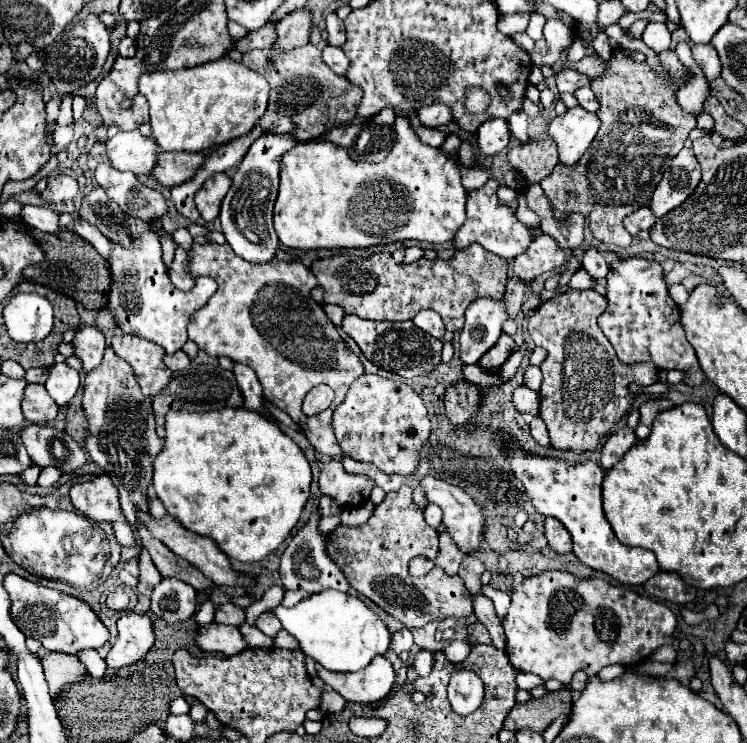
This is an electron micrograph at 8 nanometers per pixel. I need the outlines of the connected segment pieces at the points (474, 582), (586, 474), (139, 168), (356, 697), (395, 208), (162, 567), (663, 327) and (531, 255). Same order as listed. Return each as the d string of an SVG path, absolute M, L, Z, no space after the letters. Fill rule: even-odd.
M468 554L468 558L462 560L462 566L460 566L460 576L464 580L464 586L468 588L470 594L480 594L482 592L482 582L480 582L480 576L484 574L484 564L474 558L472 554Z
M502 438L502 454L506 456L512 476L522 484L526 498L532 502L538 514L554 516L560 520L574 540L574 554L586 566L610 574L614 580L622 584L644 584L652 578L660 566L652 550L624 546L612 532L604 510L602 510L602 480L606 470L594 462L586 460L582 464L570 466L564 460L548 458L524 450L512 438Z
M138 130L118 132L106 142L106 152L116 170L134 172L136 176L146 176L160 152L158 144L152 138L144 138Z
M376 656L366 668L352 674L330 672L326 668L320 668L320 664L316 664L316 672L324 680L324 684L336 690L342 698L362 704L382 700L396 680L394 668L384 656Z
M404 116L396 118L396 144L390 150L390 154L374 164L374 162L354 162L348 152L342 146L336 146L332 142L300 142L296 148L292 148L290 152L286 152L280 160L280 192L278 192L278 200L274 206L274 228L278 234L278 240L288 246L288 248L298 248L298 250L316 250L316 248L360 248L360 246L374 246L374 244L388 244L394 240L420 240L420 242L430 242L430 244L440 244L446 240L452 240L456 236L456 232L462 228L464 220L466 220L466 190L460 184L460 170L458 164L446 156L440 148L432 148L426 146L418 140L418 136L414 134L414 130L410 128L408 120Z
M108 346L102 358L102 364L92 370L84 380L84 412L90 424L90 436L86 440L86 450L90 458L102 466L102 470L112 478L114 486L120 492L120 504L126 516L126 522L132 530L138 532L142 546L150 552L156 568L162 576L176 576L188 582L196 590L206 590L212 582L188 560L176 556L164 542L154 538L148 528L138 520L138 512L150 512L148 508L148 486L152 482L152 460L162 448L162 440L156 436L154 416L152 416L152 398L140 396L136 388L136 378L132 376L132 368L114 354Z
M624 258L612 260L610 272L606 276L606 298L608 308L598 316L598 324L604 336L614 346L618 358L624 364L636 362L652 362L658 368L680 368L686 370L686 384L700 384L704 380L704 372L698 366L698 358L694 348L688 344L680 320L680 310L672 302L668 294L668 286L664 282L662 266L654 260L646 258Z
M540 232L530 242L528 250L516 256L514 274L522 280L536 278L548 270L560 270L560 266L566 266L572 260L572 256L572 248L562 248L550 234Z

